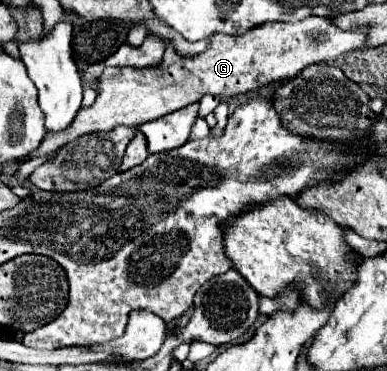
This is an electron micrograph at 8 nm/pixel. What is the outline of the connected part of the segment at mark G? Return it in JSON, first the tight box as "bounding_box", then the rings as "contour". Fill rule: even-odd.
{"bounding_box":[31,16,371,158],"contour":[[[311,16],[297,24],[271,22],[259,28],[249,28],[243,36],[227,36],[223,32],[217,32],[215,36],[209,36],[207,50],[199,56],[179,56],[179,52],[175,52],[175,46],[169,44],[165,48],[161,64],[157,66],[105,68],[101,78],[97,80],[99,94],[93,106],[81,108],[71,122],[71,128],[55,132],[55,136],[45,136],[39,148],[31,154],[31,158],[53,154],[61,146],[83,134],[93,134],[101,130],[107,132],[115,126],[137,128],[149,120],[157,120],[169,112],[199,102],[205,94],[239,96],[251,90],[259,90],[267,84],[289,80],[309,64],[335,60],[341,54],[365,48],[369,30],[371,26],[339,30],[333,18]]]}

